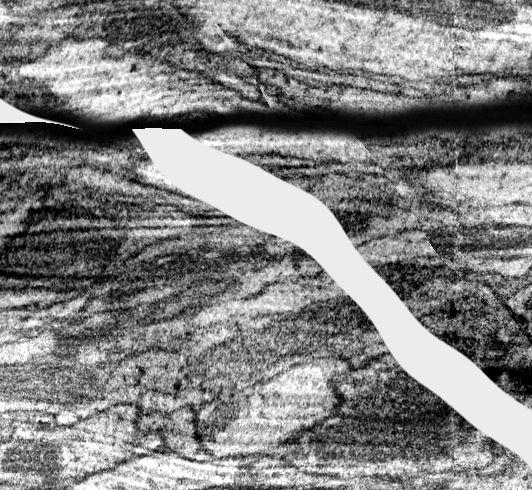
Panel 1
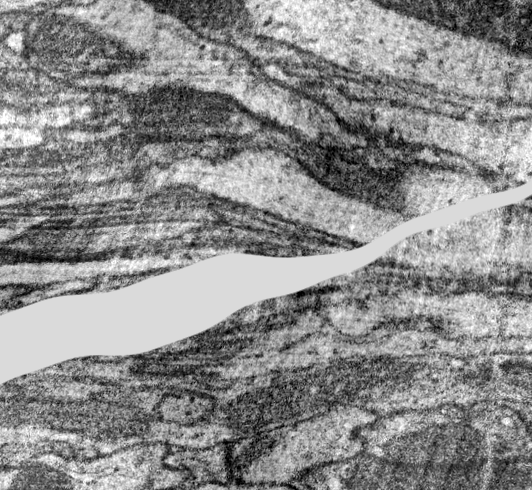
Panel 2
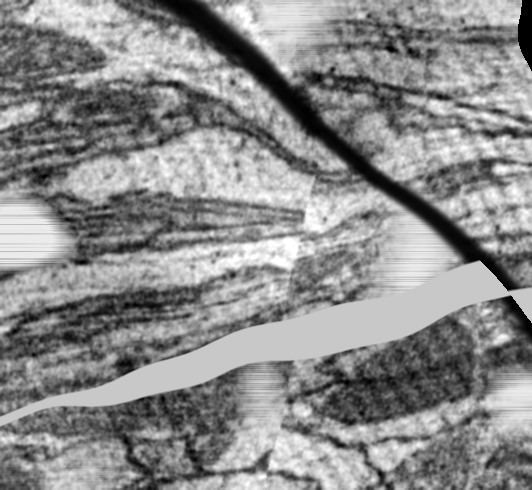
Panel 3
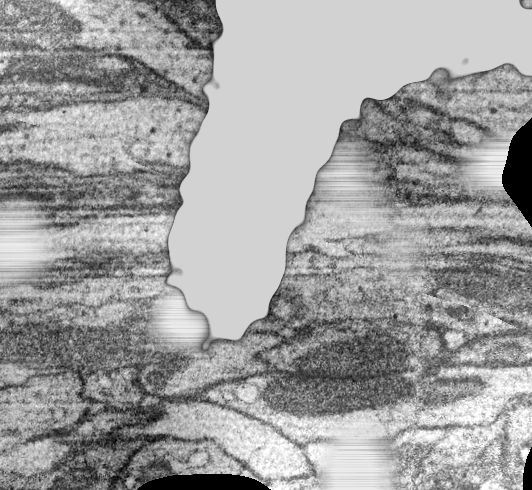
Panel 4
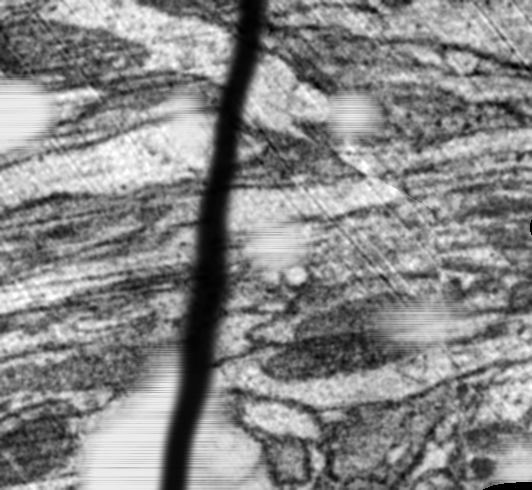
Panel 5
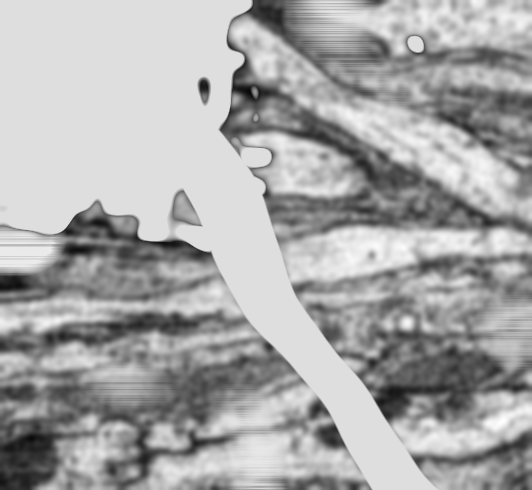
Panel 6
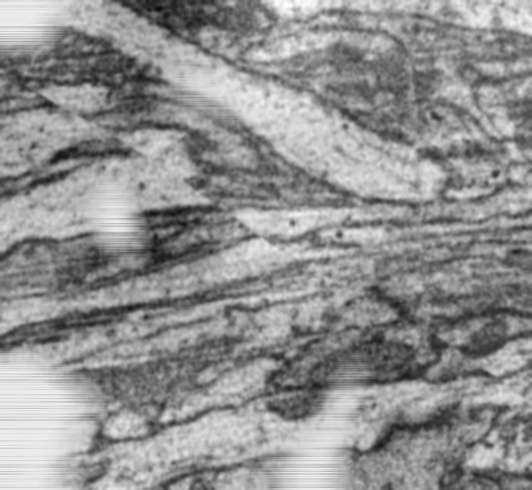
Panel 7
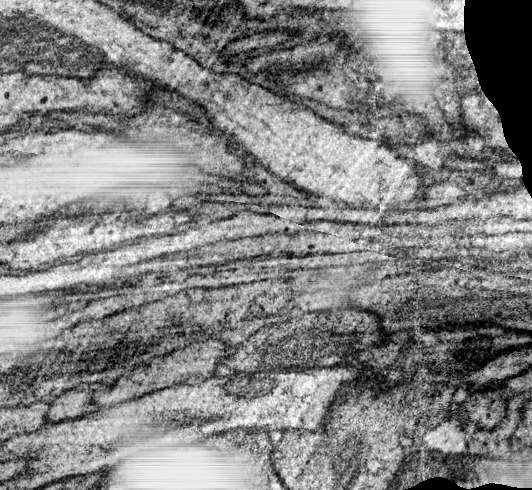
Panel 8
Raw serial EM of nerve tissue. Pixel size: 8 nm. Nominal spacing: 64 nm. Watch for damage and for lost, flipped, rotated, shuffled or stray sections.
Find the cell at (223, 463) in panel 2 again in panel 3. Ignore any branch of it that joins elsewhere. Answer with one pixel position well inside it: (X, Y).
(166, 461)

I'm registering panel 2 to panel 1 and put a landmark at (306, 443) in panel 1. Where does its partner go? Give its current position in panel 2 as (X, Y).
(342, 479)

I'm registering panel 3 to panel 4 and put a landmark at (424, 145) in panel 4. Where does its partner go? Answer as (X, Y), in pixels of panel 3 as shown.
(451, 134)

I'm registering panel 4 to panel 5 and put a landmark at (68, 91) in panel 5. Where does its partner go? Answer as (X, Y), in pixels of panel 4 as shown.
(13, 55)

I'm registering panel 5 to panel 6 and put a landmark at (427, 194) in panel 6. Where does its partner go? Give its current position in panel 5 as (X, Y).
(283, 157)

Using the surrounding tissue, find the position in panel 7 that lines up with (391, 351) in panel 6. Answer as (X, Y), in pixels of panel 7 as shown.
(319, 344)

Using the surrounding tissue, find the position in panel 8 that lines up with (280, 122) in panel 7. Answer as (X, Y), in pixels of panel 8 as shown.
(241, 118)

